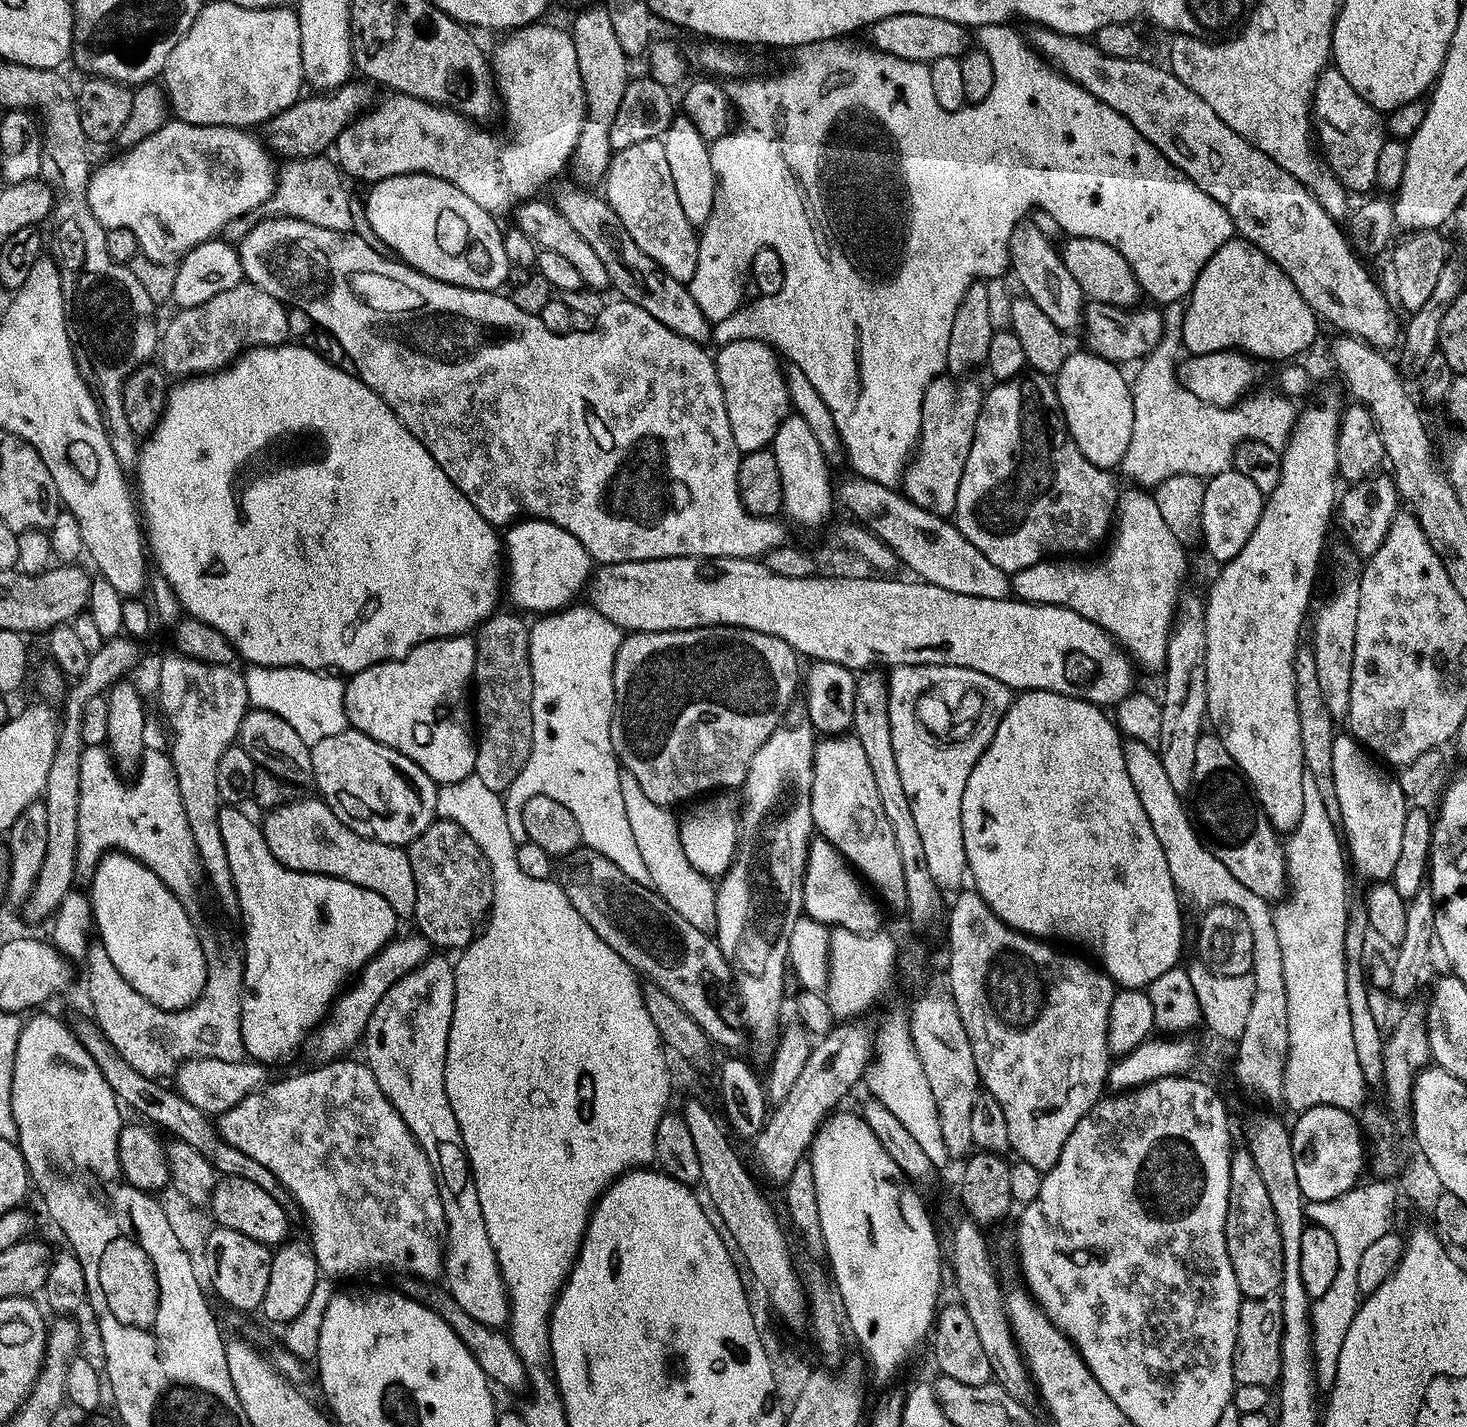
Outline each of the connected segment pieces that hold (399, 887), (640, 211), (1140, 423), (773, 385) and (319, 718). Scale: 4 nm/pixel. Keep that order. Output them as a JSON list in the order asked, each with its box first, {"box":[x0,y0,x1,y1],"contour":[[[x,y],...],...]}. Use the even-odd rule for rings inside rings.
[{"box":[262,798,416,918],"contour":[[[319,798],[313,800],[293,799],[287,804],[281,804],[267,813],[268,816],[262,820],[266,846],[270,854],[282,866],[286,866],[295,872],[313,872],[323,876],[337,876],[346,882],[354,882],[354,886],[362,886],[390,902],[395,908],[397,917],[408,918],[416,915],[416,887],[414,886],[414,870],[410,870],[410,858],[403,847],[378,842],[366,838],[362,834],[354,834],[342,823],[330,810],[330,806]]]},{"box":[602,139,698,280],"contour":[[[663,139],[634,142],[634,146],[613,151],[608,172],[602,181],[602,195],[618,214],[622,226],[638,242],[638,246],[670,278],[691,280],[698,266],[698,232],[682,214],[678,193],[674,191],[674,177],[666,159]]]},{"box":[1119,346,1298,486],"contour":[[[1164,346],[1143,357],[1136,381],[1131,381],[1132,405],[1134,406],[1134,430],[1130,434],[1130,446],[1126,446],[1124,459],[1120,461],[1119,471],[1124,471],[1136,486],[1155,486],[1171,476],[1198,476],[1211,478],[1232,468],[1232,453],[1241,440],[1260,441],[1277,450],[1283,449],[1298,415],[1298,408],[1289,397],[1275,392],[1254,392],[1231,408],[1219,408],[1207,404],[1190,394],[1178,379],[1178,360],[1175,360]]]},{"box":[715,339,785,454],"contour":[[[729,339],[729,344],[721,350],[720,353],[715,353],[716,373],[720,379],[722,386],[722,394],[726,402],[726,414],[730,418],[730,431],[734,434],[734,442],[738,446],[741,454],[749,452],[759,452],[767,449],[771,445],[774,434],[778,430],[781,422],[781,417],[777,416],[756,416],[756,412],[760,412],[764,408],[764,403],[772,398],[772,392],[776,392],[785,387],[784,374],[779,367],[775,368],[772,365],[773,349],[769,345],[759,340],[735,340]]]},{"box":[244,665,349,747],"contour":[[[249,665],[244,673],[249,705],[270,710],[280,718],[285,718],[309,747],[331,734],[347,729],[349,723],[345,716],[345,683],[339,677],[313,669],[260,665]]]}]

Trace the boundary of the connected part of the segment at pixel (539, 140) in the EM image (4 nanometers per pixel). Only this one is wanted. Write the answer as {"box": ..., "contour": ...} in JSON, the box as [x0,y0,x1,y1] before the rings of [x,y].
{"box":[334,23,586,214],"contour":[[[544,23],[511,29],[505,35],[508,37],[497,46],[496,53],[491,53],[492,74],[502,101],[504,128],[508,131],[505,136],[495,136],[487,132],[487,127],[477,126],[459,112],[439,104],[429,104],[413,96],[388,94],[380,105],[377,103],[371,110],[357,116],[342,130],[342,134],[338,134],[334,160],[340,171],[345,177],[353,176],[356,180],[367,182],[405,176],[408,172],[425,172],[428,176],[449,180],[462,190],[462,194],[470,194],[478,206],[493,214],[511,213],[517,205],[533,199],[539,188],[547,189],[557,179],[555,176],[569,167],[578,134],[582,134],[586,105],[571,31],[564,29],[563,32],[552,24]]]}

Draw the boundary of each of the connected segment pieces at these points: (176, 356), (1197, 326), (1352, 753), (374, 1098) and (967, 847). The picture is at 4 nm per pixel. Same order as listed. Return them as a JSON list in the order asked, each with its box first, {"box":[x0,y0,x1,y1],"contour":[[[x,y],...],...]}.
[{"box":[158,282,290,378],"contour":[[[241,282],[238,286],[230,286],[230,290],[214,294],[214,298],[198,306],[180,308],[177,313],[165,328],[163,325],[162,335],[158,340],[158,360],[164,363],[163,371],[172,378],[219,372],[221,368],[227,368],[241,352],[249,348],[260,348],[264,344],[282,344],[290,336],[287,330],[288,308],[278,298],[266,294],[266,290],[262,290],[257,284]]]},{"box":[1184,243,1318,362],"contour":[[[1231,243],[1223,244],[1217,252],[1212,255],[1206,262],[1206,266],[1198,274],[1196,285],[1193,286],[1190,295],[1187,297],[1186,305],[1188,309],[1184,312],[1184,344],[1192,354],[1202,352],[1227,352],[1229,350],[1239,350],[1257,361],[1263,360],[1284,360],[1280,362],[1288,362],[1291,356],[1296,356],[1299,352],[1304,352],[1316,340],[1316,324],[1318,317],[1310,308],[1306,301],[1303,300],[1302,294],[1294,286],[1294,282],[1270,259],[1262,250],[1253,246],[1243,246],[1244,248],[1232,248]]]},{"box":[1332,735,1408,882],"contour":[[[1335,735],[1332,744],[1332,772],[1340,803],[1341,831],[1353,871],[1368,882],[1389,881],[1399,859],[1402,833],[1408,813],[1408,797],[1397,777],[1386,772],[1356,738]]]},{"box":[218,1058,448,1281],"contour":[[[352,1058],[333,1060],[323,1066],[316,1066],[313,1072],[300,1072],[297,1076],[288,1076],[277,1084],[269,1083],[263,1090],[257,1090],[242,1098],[238,1106],[226,1110],[218,1117],[220,1137],[230,1142],[230,1146],[238,1146],[238,1150],[242,1150],[243,1154],[248,1154],[250,1158],[266,1166],[293,1196],[303,1212],[303,1219],[308,1222],[308,1228],[312,1231],[310,1247],[316,1256],[316,1264],[325,1277],[356,1276],[359,1272],[370,1271],[371,1268],[393,1268],[396,1272],[409,1272],[409,1277],[419,1278],[421,1281],[439,1281],[444,1270],[448,1223],[442,1210],[440,1187],[436,1185],[436,1169],[428,1161],[428,1155],[424,1153],[422,1146],[418,1146],[414,1134],[410,1134],[406,1122],[402,1122],[402,1114],[398,1114],[386,1098],[386,1094],[382,1094],[382,1086],[378,1086],[367,1063],[359,1059],[348,1059]]]},{"box":[960,690,1184,989],"contour":[[[1024,690],[1017,696],[1020,697],[1009,708],[1007,705],[1003,709],[1004,717],[1002,722],[998,722],[994,738],[970,770],[970,778],[966,778],[966,790],[962,790],[960,842],[963,859],[968,859],[968,868],[972,871],[973,882],[976,883],[973,884],[974,890],[986,901],[993,914],[1015,932],[1025,932],[1027,936],[1037,938],[1061,936],[1064,940],[1085,944],[1100,955],[1099,963],[1113,984],[1120,988],[1147,989],[1148,985],[1154,982],[1154,978],[1162,978],[1166,970],[1181,963],[1180,946],[1184,940],[1184,922],[1180,918],[1182,897],[1170,878],[1162,842],[1158,842],[1158,834],[1154,834],[1154,826],[1150,826],[1150,818],[1146,818],[1146,810],[1142,810],[1138,794],[1134,794],[1130,774],[1126,774],[1121,732],[1110,719],[1109,713],[1108,716],[1104,713],[1107,711],[1103,707],[1085,700],[1063,696],[1057,692],[1035,690]]]}]

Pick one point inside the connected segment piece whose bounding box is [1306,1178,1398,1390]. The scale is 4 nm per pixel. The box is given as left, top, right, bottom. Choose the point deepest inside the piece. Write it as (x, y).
(1356, 1219)

